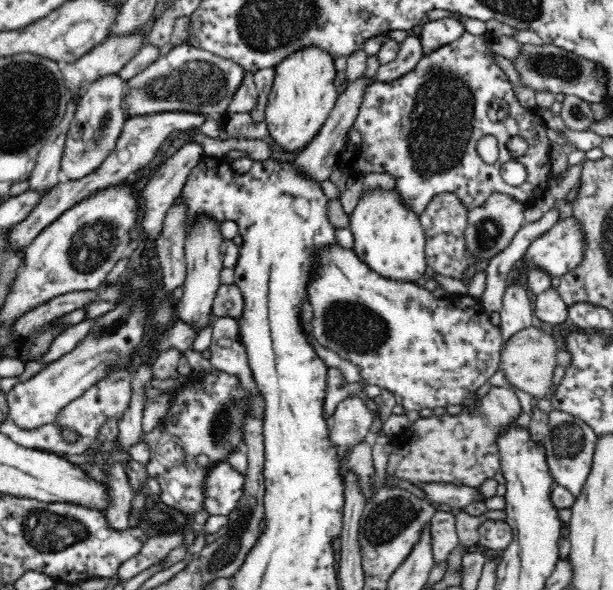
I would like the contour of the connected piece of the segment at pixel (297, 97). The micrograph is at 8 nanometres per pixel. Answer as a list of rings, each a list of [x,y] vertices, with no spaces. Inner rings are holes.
[[[318,47],[299,50],[275,66],[272,92],[265,106],[265,123],[270,138],[283,153],[300,154],[318,136],[337,101],[337,84],[334,57]]]

